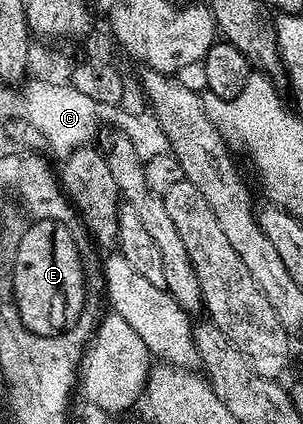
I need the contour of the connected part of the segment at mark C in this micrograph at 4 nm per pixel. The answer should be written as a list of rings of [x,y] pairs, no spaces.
[[[37,78],[29,80],[21,85],[22,108],[26,111],[27,118],[34,123],[35,130],[50,143],[49,151],[65,154],[73,148],[89,145],[93,141],[90,139],[93,138],[94,131],[98,128],[100,105],[92,102],[92,98],[86,97],[85,94],[80,94],[80,90],[71,84],[52,86]]]

